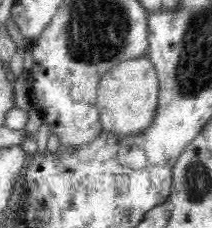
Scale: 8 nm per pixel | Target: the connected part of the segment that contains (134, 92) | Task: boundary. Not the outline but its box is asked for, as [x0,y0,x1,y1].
[97,54,159,135]

